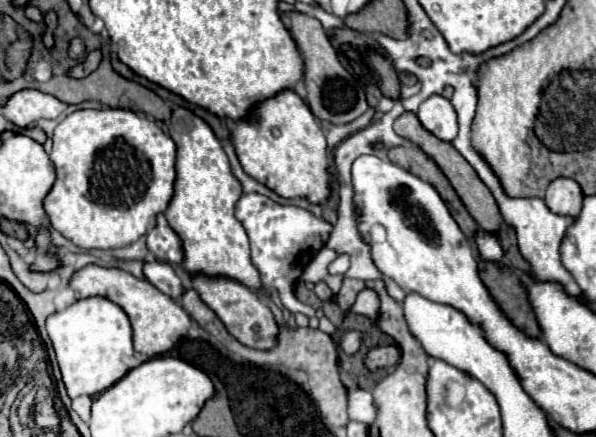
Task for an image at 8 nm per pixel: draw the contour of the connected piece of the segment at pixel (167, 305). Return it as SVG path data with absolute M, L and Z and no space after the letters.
M88 265L72 277L70 287L76 291L78 299L102 295L114 301L116 305L120 305L132 323L134 349L146 357L154 357L154 355L162 355L170 351L182 337L188 335L188 329L192 325L190 315L182 309L178 301L158 291L152 283L138 279L132 273L122 271L122 269L106 269L100 265Z

